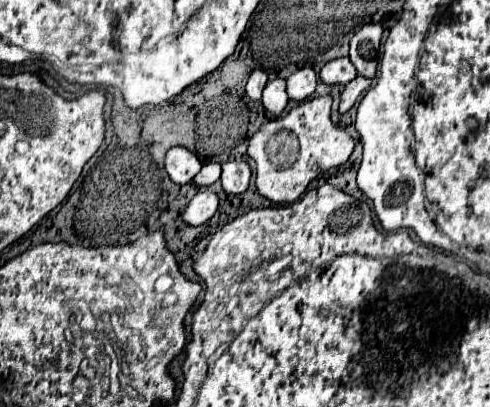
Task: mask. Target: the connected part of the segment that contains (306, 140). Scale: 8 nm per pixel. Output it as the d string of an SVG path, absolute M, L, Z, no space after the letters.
M331 95L313 97L261 127L249 141L249 157L257 163L257 191L275 203L293 203L319 173L343 165L355 141L331 123Z

